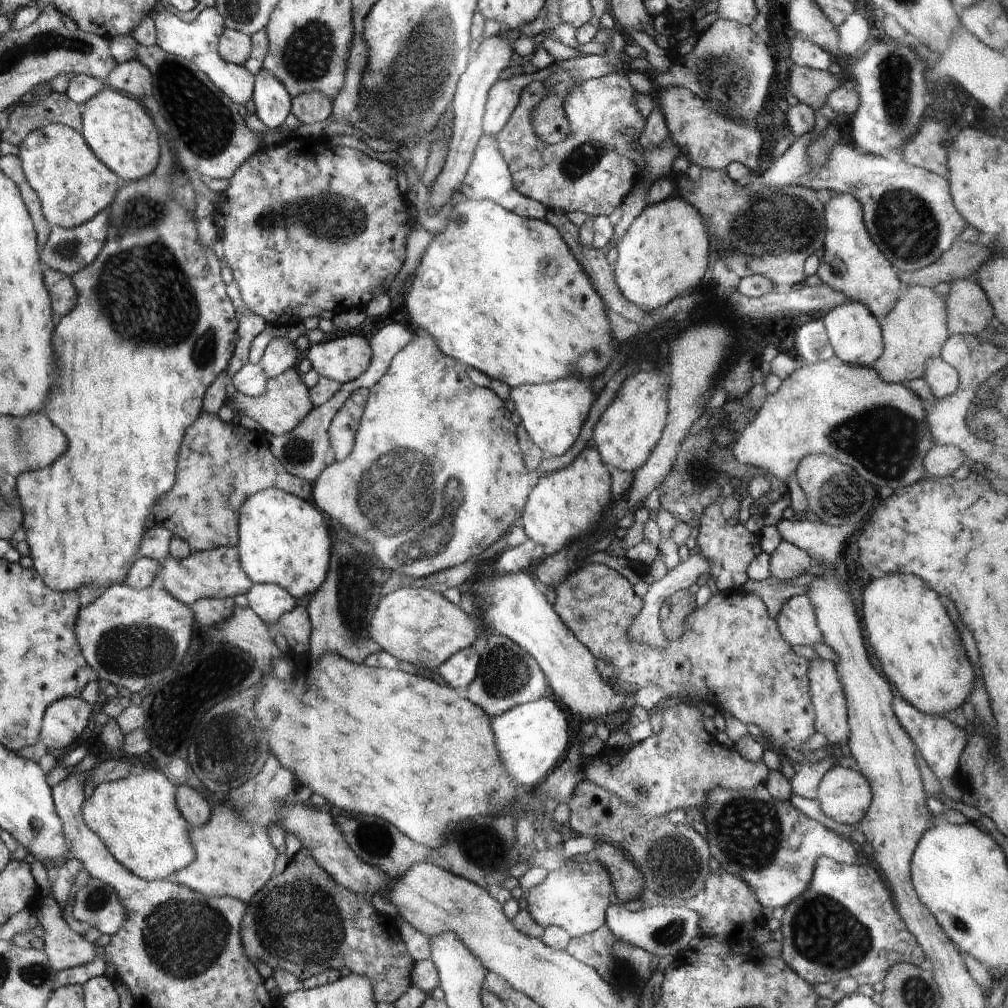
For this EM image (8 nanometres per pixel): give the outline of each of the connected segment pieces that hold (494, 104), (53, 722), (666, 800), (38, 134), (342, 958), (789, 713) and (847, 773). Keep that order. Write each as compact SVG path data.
M520 74L498 79L489 90L486 112L483 118L483 134L497 135L508 122L522 94L522 89L538 76Z
M62 697L46 710L41 722L40 741L46 748L70 746L88 726L92 704L79 697Z
M694 732L694 734L682 734L680 736L660 736L654 734L644 740L644 742L635 744L627 752L618 755L619 760L610 766L610 764L590 763L585 766L585 778L596 785L600 785L614 796L620 797L627 805L632 805L639 810L642 816L662 817L671 810L677 808L696 808L699 813L703 812L706 793L712 789L722 786L726 789L746 789L752 790L755 786L764 784L770 769L761 761L747 761L742 758L736 750L726 748L706 732Z
M54 123L33 130L19 146L20 160L28 184L42 202L42 214L52 227L74 228L110 206L118 178L110 167L93 153L81 131Z
M302 847L290 860L289 865L285 870L277 876L272 876L266 884L249 900L242 922L241 922L241 941L243 947L246 949L249 959L255 963L257 960L262 960L269 967L274 969L282 969L290 974L293 974L301 981L307 978L320 974L324 969L338 969L348 968L352 973L358 973L362 977L366 977L372 981L374 987L374 998L376 1002L393 1002L395 1003L406 990L410 988L411 972L415 961L410 956L404 941L402 941L400 926L395 919L390 915L382 915L379 913L371 901L372 896L368 893L357 893L342 886L338 881L335 881L311 856L311 850Z
M587 563L561 582L556 588L554 610L580 642L598 659L601 665L614 665L614 678L639 689L659 686L666 696L691 696L688 702L710 701L717 708L729 711L745 725L757 725L771 742L777 745L793 744L804 753L806 740L815 730L815 710L809 693L809 660L792 650L792 645L780 634L777 622L770 618L761 598L742 590L719 592L704 608L696 608L685 621L683 635L669 642L666 649L632 641L629 626L642 610L643 598L634 591L628 579L608 565Z
M841 765L832 767L817 786L817 800L824 816L840 824L856 824L865 816L872 800L869 780Z

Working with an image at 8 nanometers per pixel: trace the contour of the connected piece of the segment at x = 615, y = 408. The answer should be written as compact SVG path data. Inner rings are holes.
M626 373L616 398L602 413L593 430L592 445L598 449L608 468L634 472L644 463L658 444L667 419L669 386L660 380L660 373Z

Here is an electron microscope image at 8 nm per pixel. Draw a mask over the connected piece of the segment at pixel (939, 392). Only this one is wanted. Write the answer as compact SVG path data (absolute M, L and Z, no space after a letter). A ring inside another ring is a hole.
M932 357L925 362L924 384L930 387L936 398L944 398L956 392L960 382L959 370L944 362L942 357Z

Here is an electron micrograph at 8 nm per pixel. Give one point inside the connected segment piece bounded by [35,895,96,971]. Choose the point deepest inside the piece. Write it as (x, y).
(65, 948)

